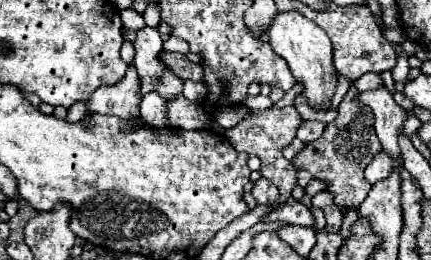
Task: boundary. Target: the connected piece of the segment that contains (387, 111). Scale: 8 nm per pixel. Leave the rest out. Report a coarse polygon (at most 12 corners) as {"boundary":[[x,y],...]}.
{"boundary":[[382,86],[362,92],[360,100],[374,112],[382,149],[400,158],[398,128],[406,112]]}

